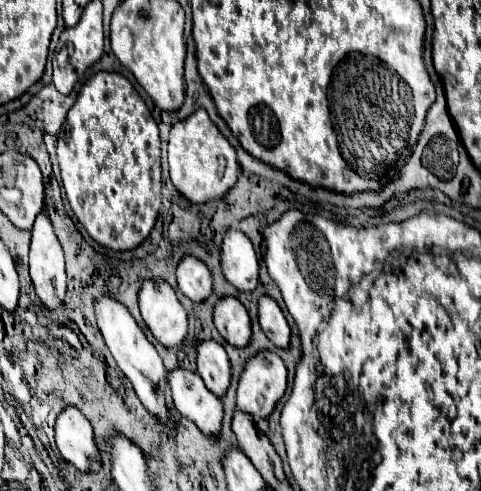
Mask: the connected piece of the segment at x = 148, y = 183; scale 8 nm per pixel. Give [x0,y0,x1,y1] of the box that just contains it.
[57,72,161,252]

